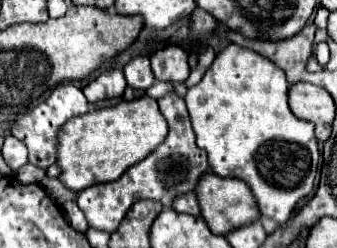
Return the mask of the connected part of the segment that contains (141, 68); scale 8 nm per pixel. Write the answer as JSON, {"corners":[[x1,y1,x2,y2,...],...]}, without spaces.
{"corners":[[136,56,124,66,124,76,128,86,136,90,148,90,154,84,154,74,150,70,150,60,148,56]]}

